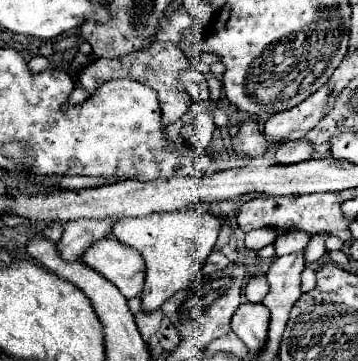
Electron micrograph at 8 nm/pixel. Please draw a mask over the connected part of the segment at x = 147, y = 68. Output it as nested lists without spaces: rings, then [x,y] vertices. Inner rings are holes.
[[[157,41],[157,43],[153,43],[149,49],[135,51],[135,53],[129,53],[129,55],[125,55],[125,57],[119,57],[119,59],[99,57],[99,59],[91,61],[89,65],[85,65],[85,67],[79,71],[79,83],[81,83],[89,93],[93,93],[93,91],[99,87],[99,81],[105,83],[105,81],[117,79],[117,77],[127,77],[127,79],[135,79],[135,81],[139,81],[139,83],[145,83],[145,85],[149,85],[151,89],[157,91],[159,103],[161,103],[161,113],[163,113],[163,123],[165,123],[165,125],[171,125],[171,123],[175,123],[175,121],[191,107],[191,97],[189,97],[189,93],[183,89],[183,85],[179,83],[179,73],[181,73],[181,69],[189,69],[189,67],[191,67],[189,57],[187,57],[177,45]]]

